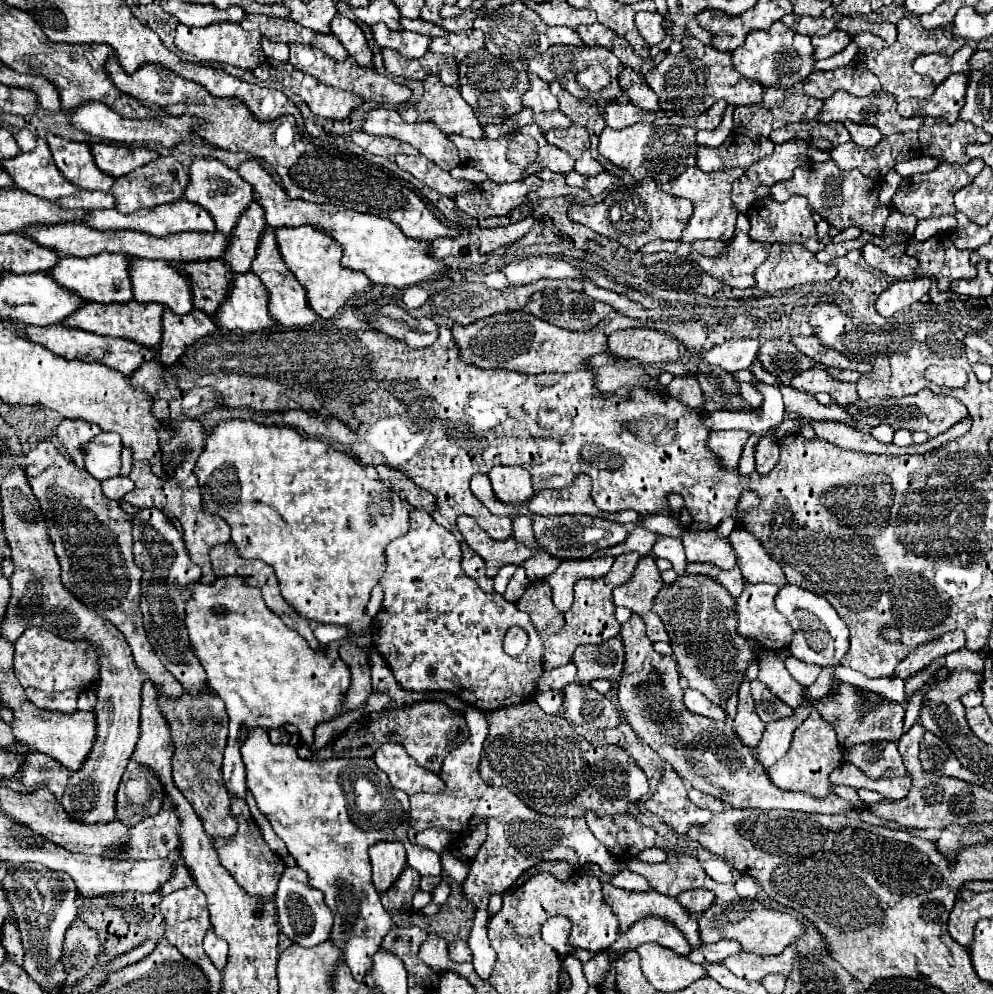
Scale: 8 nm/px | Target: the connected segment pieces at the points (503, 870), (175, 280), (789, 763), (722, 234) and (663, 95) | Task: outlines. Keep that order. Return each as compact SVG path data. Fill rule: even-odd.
M468 706L464 716L470 726L470 738L460 748L452 750L450 756L444 760L440 778L444 780L446 790L436 796L410 796L410 818L416 830L442 828L446 832L452 832L452 824L462 824L460 830L466 836L472 834L478 824L486 822L488 834L486 840L480 844L476 856L468 860L470 872L462 882L462 894L470 904L476 906L476 918L468 938L474 956L472 964L476 972L490 972L494 954L486 936L486 908L492 894L504 894L522 872L542 860L568 860L576 868L592 862L598 864L604 872L618 872L620 868L612 860L612 854L608 854L606 846L594 838L586 824L586 818L550 818L538 814L536 810L530 810L514 792L506 788L492 788L482 782L478 776L478 764L482 744L486 740L485 712L478 710L476 706Z
M134 258L130 276L134 298L138 302L158 302L170 308L174 314L192 312L192 282L170 262Z
M812 712L794 732L794 738L792 738L792 744L790 744L790 750L786 752L786 756L782 756L772 768L768 768L768 776L772 780L774 786L782 788L782 790L800 790L800 792L806 792L806 794L812 794L816 798L826 798L826 796L832 796L836 794L838 798L846 800L850 810L856 812L860 816L862 822L868 822L868 824L880 824L880 826L888 826L888 828L896 828L896 830L906 830L906 832L912 832L912 828L904 828L900 826L898 822L894 820L884 820L882 816L874 816L872 810L860 800L858 792L850 786L836 786L830 782L830 774L834 768L842 766L844 762L844 756L842 756L842 746L838 742L838 738L834 736L834 726L832 722L824 720L820 712Z
M688 168L674 180L666 184L658 184L666 194L670 196L680 196L688 198L694 204L694 212L686 222L686 228L682 232L682 242L694 242L694 240L722 240L728 242L734 236L734 226L736 226L736 216L738 210L734 210L732 202L732 182L744 174L742 168L732 168L732 170L720 170L720 172L702 172L698 168Z
M696 44L696 56L670 54L656 66L656 72L652 68L648 74L644 74L644 80L658 94L660 110L674 112L686 118L702 114L716 100L726 100L728 104L734 104L734 106L762 102L760 82L750 82L748 78L742 78L742 74L734 70L730 62L730 54L720 52L712 46Z

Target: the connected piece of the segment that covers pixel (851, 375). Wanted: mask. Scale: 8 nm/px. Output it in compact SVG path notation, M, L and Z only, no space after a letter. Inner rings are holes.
M828 368L828 374L834 376L836 380L845 382L857 382L861 374L852 370L838 370L838 368Z

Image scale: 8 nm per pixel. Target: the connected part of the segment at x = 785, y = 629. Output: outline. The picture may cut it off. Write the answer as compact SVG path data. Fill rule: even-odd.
M746 584L744 592L736 598L736 614L738 614L738 634L744 638L754 638L766 650L782 650L792 641L793 630L782 614L774 606L774 596L780 586L776 584Z

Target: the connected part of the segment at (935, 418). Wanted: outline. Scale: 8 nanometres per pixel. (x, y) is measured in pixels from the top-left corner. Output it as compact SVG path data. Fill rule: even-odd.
M922 390L914 396L904 396L904 398L870 398L870 400L860 400L852 406L846 406L848 414L862 422L862 426L878 426L878 424L890 424L894 430L910 430L910 432L918 432L924 430L928 432L928 436L936 436L946 432L950 426L954 426L956 422L960 422L968 410L966 406L952 398L952 396L942 396L942 394L934 394L930 390Z

